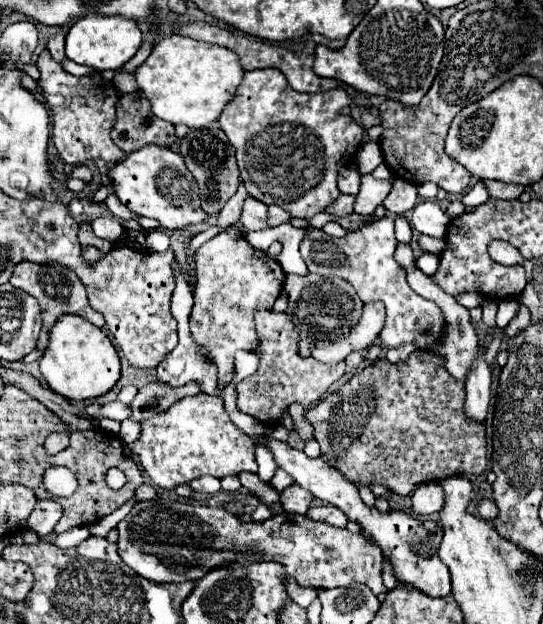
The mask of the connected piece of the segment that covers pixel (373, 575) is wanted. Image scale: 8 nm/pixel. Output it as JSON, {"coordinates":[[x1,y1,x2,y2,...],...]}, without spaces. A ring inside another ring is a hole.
{"coordinates":[[152,499,138,501,116,529,120,533,118,555,122,561,152,583,200,579,200,575,232,563,276,561,288,567,288,573,302,587,332,589,348,587,354,581,368,585,374,595,386,593,380,577,380,547,368,543,362,533,318,523,306,515,280,513,262,523,240,523,230,511,218,507]]}

